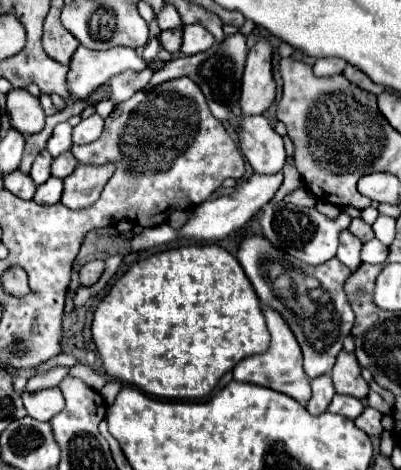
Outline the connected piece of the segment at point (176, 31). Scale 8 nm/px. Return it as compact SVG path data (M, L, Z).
M179 26L179 28L173 28L173 30L163 30L161 32L161 44L163 44L163 48L167 50L167 52L179 52L179 48L181 48L181 36L183 36L183 28Z

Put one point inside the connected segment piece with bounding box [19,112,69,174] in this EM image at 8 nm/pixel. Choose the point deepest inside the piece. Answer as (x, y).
(34, 144)

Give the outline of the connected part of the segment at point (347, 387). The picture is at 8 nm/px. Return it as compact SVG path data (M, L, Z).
M345 350L339 352L331 378L333 378L337 394L349 394L353 398L363 400L369 392L369 386L361 376L361 366L359 366L355 354L351 354L351 352L345 352Z

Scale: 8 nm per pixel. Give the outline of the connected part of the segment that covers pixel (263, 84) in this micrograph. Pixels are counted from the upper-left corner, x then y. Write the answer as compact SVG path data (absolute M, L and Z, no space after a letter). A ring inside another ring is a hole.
M259 36L257 44L249 50L243 84L241 84L241 112L243 114L263 114L277 96L273 80L273 44Z

